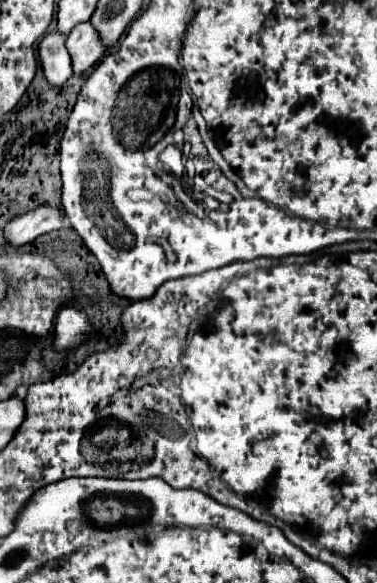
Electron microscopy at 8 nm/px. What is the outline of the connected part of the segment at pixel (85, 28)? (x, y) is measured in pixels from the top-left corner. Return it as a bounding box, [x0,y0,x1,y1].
[65,21,105,75]

